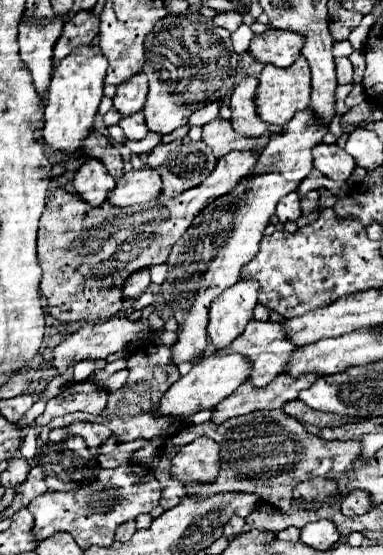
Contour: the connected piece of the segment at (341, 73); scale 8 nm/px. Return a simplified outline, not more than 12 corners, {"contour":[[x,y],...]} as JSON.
{"contour":[[336,58],[338,84],[352,84],[352,64]]}

